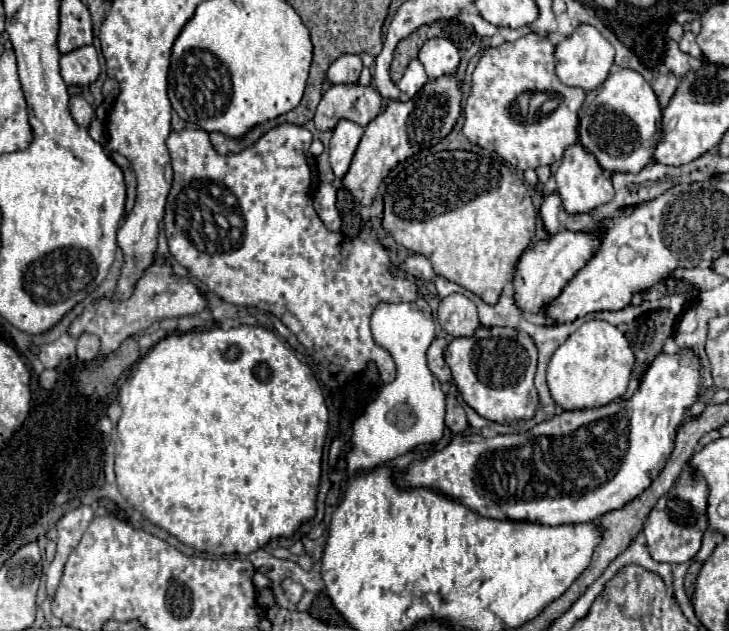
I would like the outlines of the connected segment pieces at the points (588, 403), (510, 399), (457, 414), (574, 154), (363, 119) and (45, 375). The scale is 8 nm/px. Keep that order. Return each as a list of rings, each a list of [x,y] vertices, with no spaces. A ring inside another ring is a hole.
[[[590,319],[552,355],[548,363],[548,387],[554,401],[564,409],[602,407],[626,393],[632,367],[634,353],[624,333],[608,321]]]
[[[478,327],[472,337],[458,337],[446,349],[446,363],[452,369],[452,379],[458,385],[464,401],[484,419],[494,423],[516,423],[520,419],[532,419],[540,401],[534,389],[536,373],[536,345],[528,333],[510,327]]]
[[[452,393],[446,395],[446,425],[452,429],[452,433],[464,433],[468,429],[464,407]]]
[[[572,145],[566,149],[564,159],[558,167],[558,171],[554,173],[556,185],[558,185],[558,195],[564,203],[564,209],[572,215],[576,213],[590,213],[596,207],[612,201],[614,195],[614,187],[610,181],[610,175],[606,175],[606,171],[598,165],[596,157],[590,155],[588,151],[584,151],[582,145]]]
[[[332,85],[318,103],[314,125],[318,131],[332,131],[340,119],[366,127],[382,111],[380,93],[362,85]]]
[[[46,369],[41,373],[39,377],[40,385],[47,390],[53,389],[57,381],[58,373],[56,370]]]

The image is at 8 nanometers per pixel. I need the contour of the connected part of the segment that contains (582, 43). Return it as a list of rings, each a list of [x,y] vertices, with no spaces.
[[[580,25],[574,33],[556,45],[556,75],[568,87],[580,87],[592,91],[604,83],[614,63],[614,47],[602,37],[602,33],[592,25]]]

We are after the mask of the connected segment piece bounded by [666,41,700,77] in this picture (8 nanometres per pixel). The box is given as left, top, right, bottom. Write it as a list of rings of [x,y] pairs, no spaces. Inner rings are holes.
[[[668,41],[666,67],[668,67],[670,73],[674,73],[676,77],[684,77],[688,71],[700,67],[700,59],[694,59],[694,57],[682,53],[682,51],[678,49],[678,43],[676,43],[676,41]]]

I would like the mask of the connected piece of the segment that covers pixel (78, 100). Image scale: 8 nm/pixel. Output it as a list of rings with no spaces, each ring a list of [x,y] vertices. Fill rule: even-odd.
[[[70,85],[68,87],[68,95],[70,95],[70,115],[72,115],[72,119],[80,127],[88,129],[90,127],[90,121],[94,119],[92,105],[82,97],[82,89],[78,85]]]

